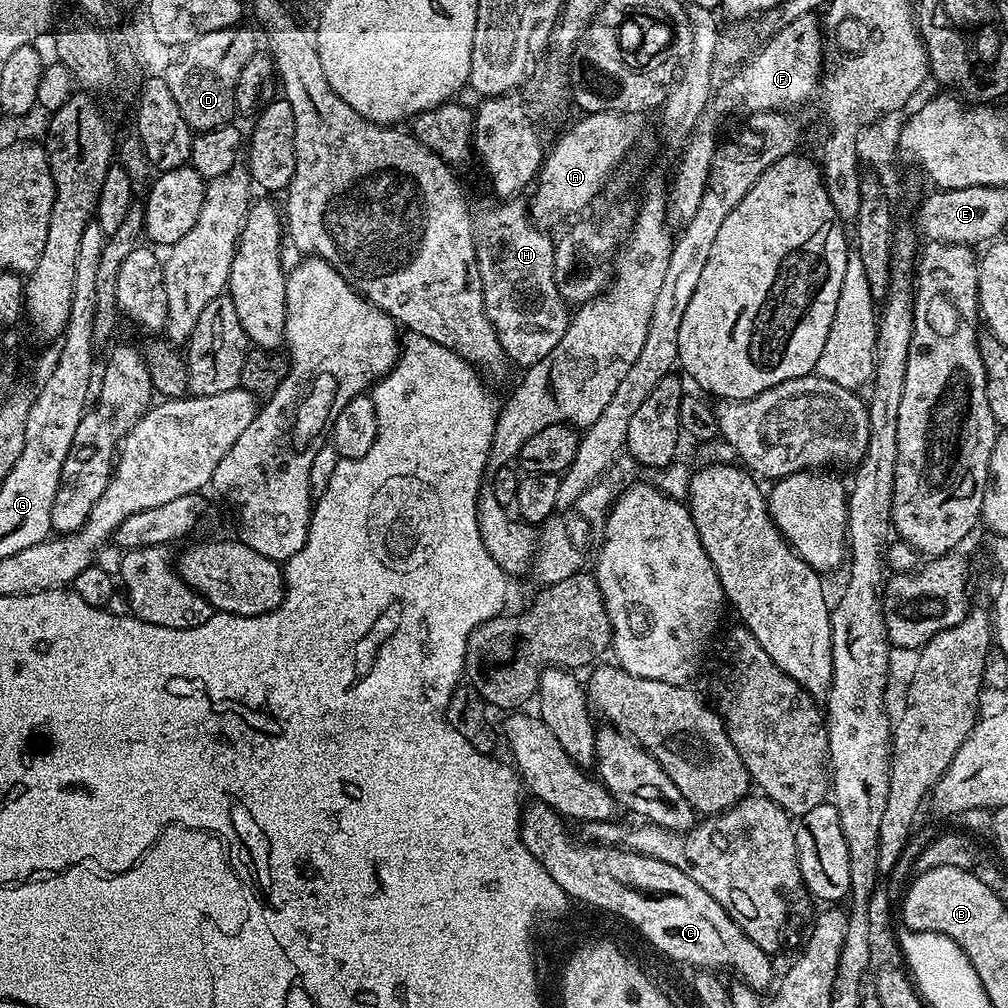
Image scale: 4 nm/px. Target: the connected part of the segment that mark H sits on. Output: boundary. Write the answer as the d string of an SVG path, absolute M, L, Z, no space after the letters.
M512 198L507 202L496 202L493 208L488 208L485 212L476 212L474 216L474 223L472 225L472 233L474 234L474 242L476 243L476 261L478 262L478 270L482 278L482 290L484 291L484 309L488 315L488 320L494 326L494 330L498 334L498 342L502 342L502 350L508 355L509 361L513 365L521 364L527 366L529 364L536 364L542 358L546 358L546 354L550 354L550 350L554 350L554 346L558 346L558 342L562 342L562 334L566 334L568 329L568 322L570 319L570 308L563 297L560 296L558 286L555 285L555 248L553 237L547 236L549 234L543 227L537 226L527 207L524 208L519 204L519 199Z

